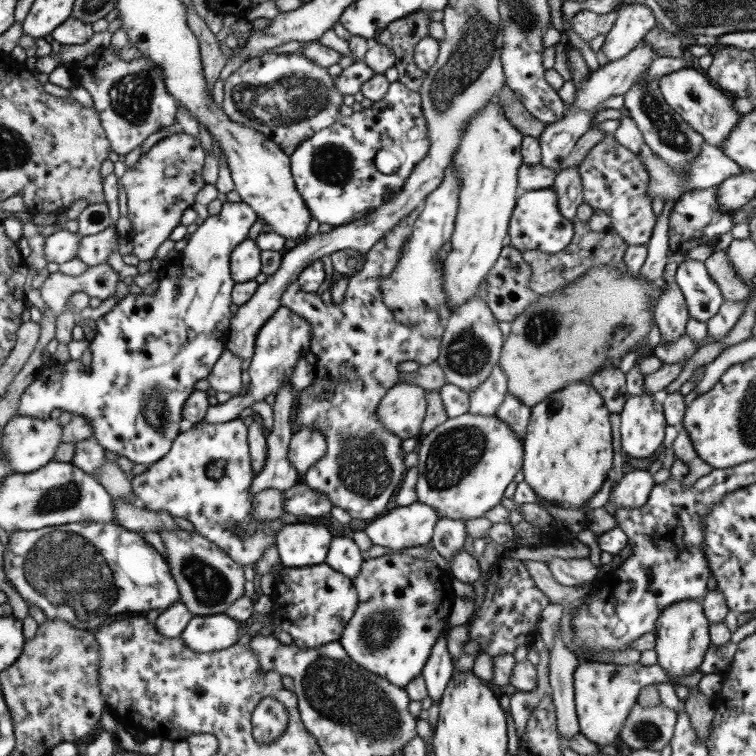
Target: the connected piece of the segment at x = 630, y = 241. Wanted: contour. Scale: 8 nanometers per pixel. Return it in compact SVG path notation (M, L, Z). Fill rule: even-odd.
M606 133L603 140L590 148L577 168L583 201L592 209L601 209L609 215L611 228L626 246L647 244L656 220L647 194L648 175L643 162L631 150L621 146L611 133Z

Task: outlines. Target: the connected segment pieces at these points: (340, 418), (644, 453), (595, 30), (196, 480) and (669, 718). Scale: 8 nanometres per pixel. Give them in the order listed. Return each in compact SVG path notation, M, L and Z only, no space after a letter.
M419 208L413 209L406 218L399 220L391 232L385 233L385 238L379 239L364 254L361 269L355 271L347 279L347 286L341 302L332 301L329 304L321 302L315 292L303 292L297 282L291 282L286 290L283 290L280 298L280 306L285 306L295 312L299 318L303 318L309 326L309 351L315 356L315 379L310 386L301 392L297 392L291 423L293 429L317 428L323 434L326 443L325 455L313 466L309 466L300 481L329 498L331 507L338 507L351 519L368 523L384 515L387 511L387 502L391 500L393 492L401 484L401 477L406 468L403 463L405 453L400 450L401 440L392 436L390 432L382 428L382 425L374 416L375 408L385 392L394 386L397 381L397 368L405 360L414 360L420 365L433 362L438 355L443 322L437 322L429 329L421 329L419 326L403 326L395 320L391 320L391 308L383 302L381 285L383 279L391 273L399 259L399 249L405 243L405 239L411 235L411 229Z
M631 396L630 398L626 398L624 401L622 410L618 413L618 417L620 420L619 431L620 431L620 446L622 452L633 458L633 459L646 459L655 451L657 447L663 443L665 431L664 429L668 426L666 421L664 420L663 408L662 404L659 402L655 402L653 400L653 396Z
M581 10L571 17L568 27L585 43L589 42L597 35L606 35L613 27L617 16L616 10L607 12L607 14L595 14L589 10Z
M241 419L231 420L229 422L221 422L221 424L202 424L202 422L185 425L184 429L180 431L180 434L173 440L170 450L157 462L151 463L147 470L144 472L134 475L130 481L133 494L139 498L140 504L144 506L145 509L154 512L164 511L169 514L170 517L176 517L181 519L186 519L193 527L194 531L199 533L201 536L205 537L209 542L215 543L219 549L223 549L229 558L233 559L235 563L241 565L243 568L246 564L255 564L259 561L259 557L263 555L263 551L271 545L275 545L275 533L282 528L283 524L279 521L279 518L275 518L271 521L264 521L259 523L255 521L250 516L250 504L251 496L249 496L249 487L251 486L251 481L253 480L253 472L251 472L251 462L248 456L248 443L246 440L247 429L243 425Z
M635 703L619 729L621 742L631 751L661 750L672 739L676 714L663 704L643 706Z

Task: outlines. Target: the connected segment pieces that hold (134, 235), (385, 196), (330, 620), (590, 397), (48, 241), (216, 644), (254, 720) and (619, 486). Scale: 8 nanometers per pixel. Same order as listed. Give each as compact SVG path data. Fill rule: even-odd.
M186 133L166 134L165 137L155 142L147 152L139 155L137 161L127 167L125 173L119 182L124 188L126 194L127 218L130 222L130 231L128 238L131 241L131 254L138 258L139 262L149 261L155 256L155 250L159 248L159 244L167 240L171 230L179 223L179 218L186 208L190 208L195 200L195 194L205 185L201 173L203 170L203 162L205 160L205 151L201 147L198 139ZM165 168L177 168L175 176L165 176Z
M394 81L388 84L383 98L372 102L370 107L339 117L303 140L291 152L289 168L311 219L336 227L363 218L387 202L391 194L399 192L412 174L413 166L427 156L427 150L429 135L419 93ZM381 149L390 151L399 160L399 169L394 174L381 174L376 170L373 158Z
M324 562L306 567L282 566L275 574L273 587L277 590L273 603L276 629L287 632L297 647L315 648L339 640L343 625L358 603L352 579L335 572Z
M587 381L569 384L530 408L520 470L541 502L580 509L593 498L617 460L612 451L610 416L603 398Z
M58 228L43 241L43 256L46 262L61 264L77 256L81 236L67 231L65 228Z
M225 613L192 616L179 634L183 643L194 652L213 652L231 646L243 634L243 622Z
M265 697L251 711L250 725L253 740L257 744L271 744L279 734L285 734L289 729L289 715L281 702Z
M648 470L627 471L611 488L609 501L615 504L616 510L640 508L645 504L653 485L653 478Z

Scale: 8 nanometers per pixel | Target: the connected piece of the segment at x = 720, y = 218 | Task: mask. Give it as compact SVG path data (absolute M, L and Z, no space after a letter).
M717 186L705 190L691 190L681 194L681 198L673 203L669 211L667 238L668 251L674 259L679 259L695 246L714 244L723 237L727 238L733 226L732 219L736 210L723 212L715 200L715 195L717 195Z

